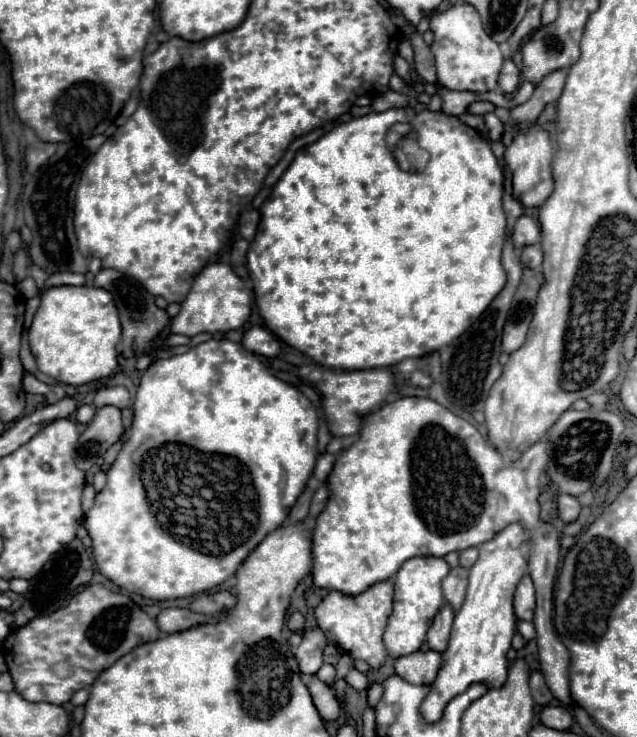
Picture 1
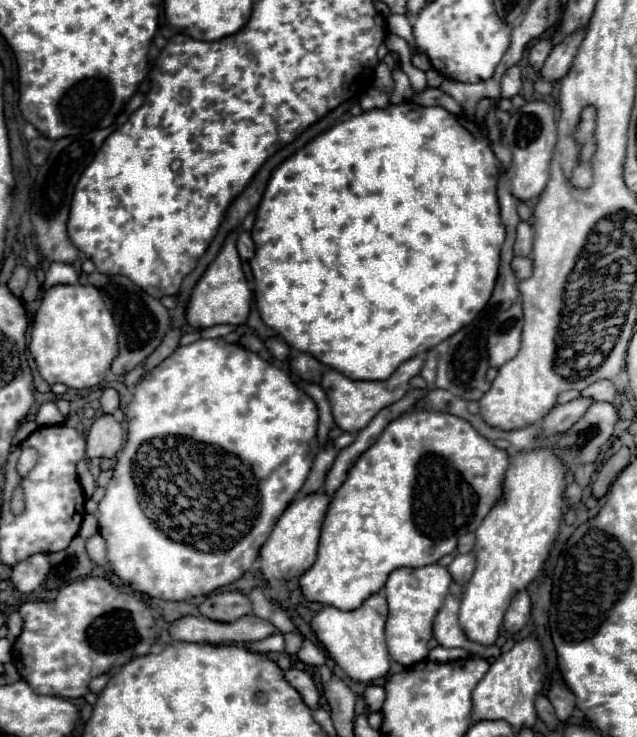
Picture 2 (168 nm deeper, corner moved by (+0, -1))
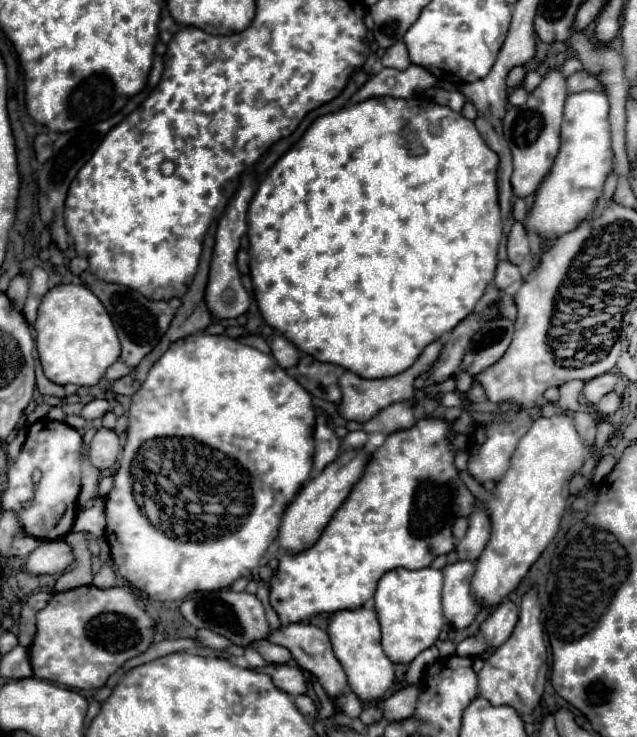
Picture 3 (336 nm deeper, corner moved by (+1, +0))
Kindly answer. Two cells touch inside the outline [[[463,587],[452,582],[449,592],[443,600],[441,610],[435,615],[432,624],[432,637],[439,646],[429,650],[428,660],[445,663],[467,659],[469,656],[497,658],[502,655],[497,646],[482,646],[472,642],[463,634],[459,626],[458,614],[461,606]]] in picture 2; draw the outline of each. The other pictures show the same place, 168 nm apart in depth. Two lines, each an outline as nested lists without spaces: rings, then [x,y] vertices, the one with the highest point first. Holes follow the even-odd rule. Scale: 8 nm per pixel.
[[[452,582],[449,592],[443,600],[441,610],[435,615],[432,624],[432,637],[440,647],[462,648],[470,652],[472,656],[481,656],[484,659],[489,657],[497,658],[502,655],[501,649],[497,646],[482,646],[472,642],[463,634],[459,626],[458,614],[461,606],[463,587]]]
[[[436,646],[429,650],[428,660],[445,663],[450,661],[458,661],[458,659],[467,659],[471,656],[470,652],[462,648],[445,648]]]

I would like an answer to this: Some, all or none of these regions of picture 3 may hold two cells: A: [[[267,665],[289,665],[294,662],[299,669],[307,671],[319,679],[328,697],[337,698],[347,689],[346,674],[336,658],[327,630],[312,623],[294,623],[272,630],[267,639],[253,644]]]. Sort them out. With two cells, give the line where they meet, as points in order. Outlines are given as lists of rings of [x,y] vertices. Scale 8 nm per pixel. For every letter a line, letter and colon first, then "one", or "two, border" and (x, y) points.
A: two, border (267, 640), (282, 645), (292, 656), (293, 661)

